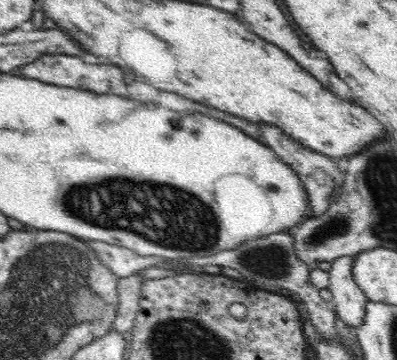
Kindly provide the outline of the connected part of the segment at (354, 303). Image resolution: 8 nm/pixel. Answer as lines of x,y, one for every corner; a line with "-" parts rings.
342,257
330,262
330,287
336,314
348,327
360,330
366,326
367,304
370,302
365,292
353,277
353,262
350,257

